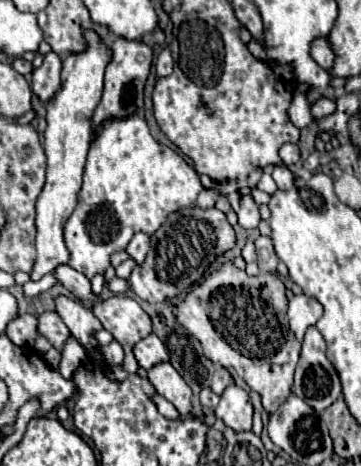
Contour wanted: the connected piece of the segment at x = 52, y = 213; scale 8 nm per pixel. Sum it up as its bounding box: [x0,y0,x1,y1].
[30,31,110,281]

